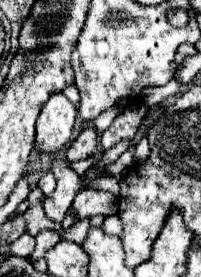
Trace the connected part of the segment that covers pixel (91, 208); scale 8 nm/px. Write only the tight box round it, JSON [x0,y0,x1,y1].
[71,188,117,220]

